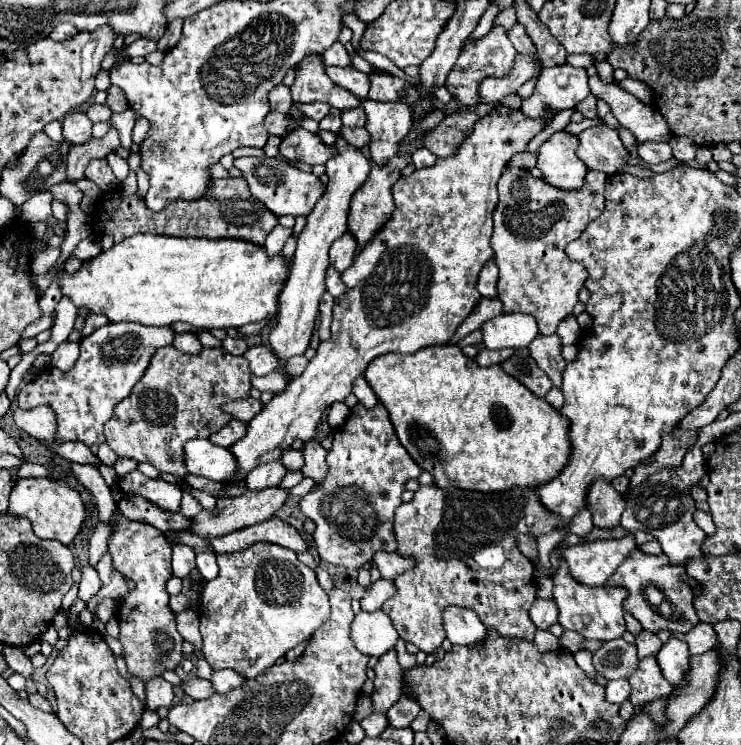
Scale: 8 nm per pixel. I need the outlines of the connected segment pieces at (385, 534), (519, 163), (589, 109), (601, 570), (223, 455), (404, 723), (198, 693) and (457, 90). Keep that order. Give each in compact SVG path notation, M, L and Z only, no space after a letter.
M356 403L350 417L334 433L334 445L328 453L328 479L316 485L300 501L300 509L316 523L314 541L322 561L336 567L360 569L376 551L396 551L396 535L392 531L392 515L402 505L402 493L408 479L420 475L414 459L400 445L382 403L366 409Z
M518 153L514 159L510 159L508 167L522 167L522 169L532 169L536 163L536 153Z
M590 93L582 103L578 103L576 109L578 109L584 117L588 117L588 119L596 119L596 117L598 117L598 113L596 113L596 97L594 97L592 93Z
M632 535L624 539L598 539L564 549L562 559L574 581L586 587L600 587L634 549L636 541Z
M190 439L184 445L184 467L192 475L202 475L212 481L224 481L228 475L234 475L236 459L232 459L230 449L216 447L208 439Z
M400 697L400 701L396 703L396 707L392 707L386 713L388 725L394 725L394 727L410 727L410 723L416 719L418 713L420 713L420 705L416 701Z
M192 677L188 681L182 683L182 691L186 695L190 695L192 699L206 699L206 697L212 697L216 691L212 691L210 687L212 683L206 681L206 679L200 679L200 677Z
M494 27L486 37L472 41L468 39L464 45L464 51L460 53L460 59L456 61L456 67L452 67L452 71L448 73L446 79L446 89L452 93L452 97L456 101L460 101L462 105L476 105L478 103L478 87L482 83L482 79L486 77L504 77L510 73L510 69L514 67L514 59L516 59L516 49L512 47L504 27Z

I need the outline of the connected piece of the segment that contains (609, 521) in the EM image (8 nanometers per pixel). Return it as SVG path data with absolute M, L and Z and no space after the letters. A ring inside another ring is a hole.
M598 479L588 493L588 511L592 513L594 527L614 529L624 511L624 497L604 479Z

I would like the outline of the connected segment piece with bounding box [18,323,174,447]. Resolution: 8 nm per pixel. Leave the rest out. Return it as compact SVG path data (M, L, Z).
M108 323L80 341L80 357L70 371L56 367L42 369L36 379L18 391L18 407L32 409L50 405L58 421L58 441L82 441L84 445L104 443L104 423L112 417L112 409L130 395L150 365L156 349L174 341L172 327L146 327L138 323Z

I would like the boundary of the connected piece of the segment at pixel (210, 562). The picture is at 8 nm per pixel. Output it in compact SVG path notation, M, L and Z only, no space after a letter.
M198 553L196 555L196 567L200 575L210 581L218 575L218 563L216 563L216 553Z

